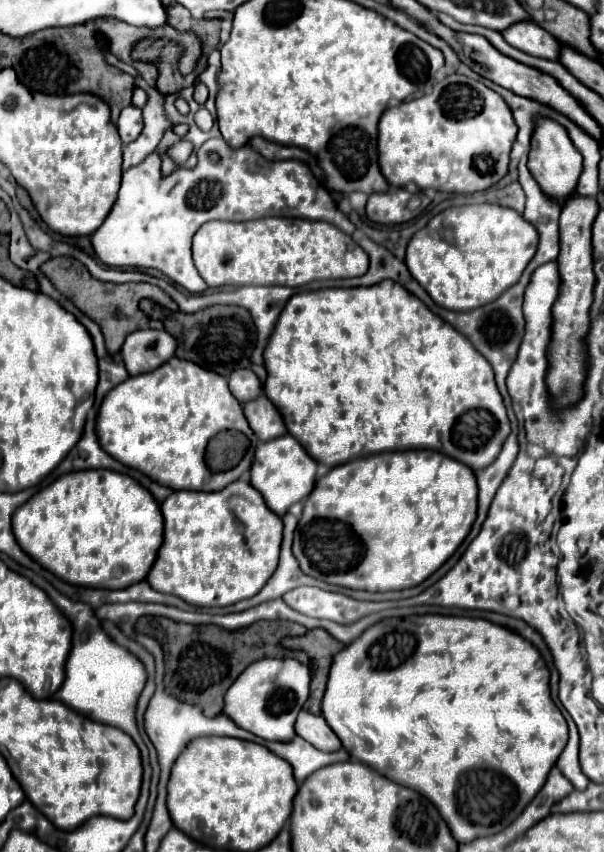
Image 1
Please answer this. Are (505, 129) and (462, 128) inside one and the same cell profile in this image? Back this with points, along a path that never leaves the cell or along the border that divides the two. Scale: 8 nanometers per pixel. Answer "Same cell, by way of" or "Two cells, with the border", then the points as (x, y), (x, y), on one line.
Same cell, by way of (484, 134)

